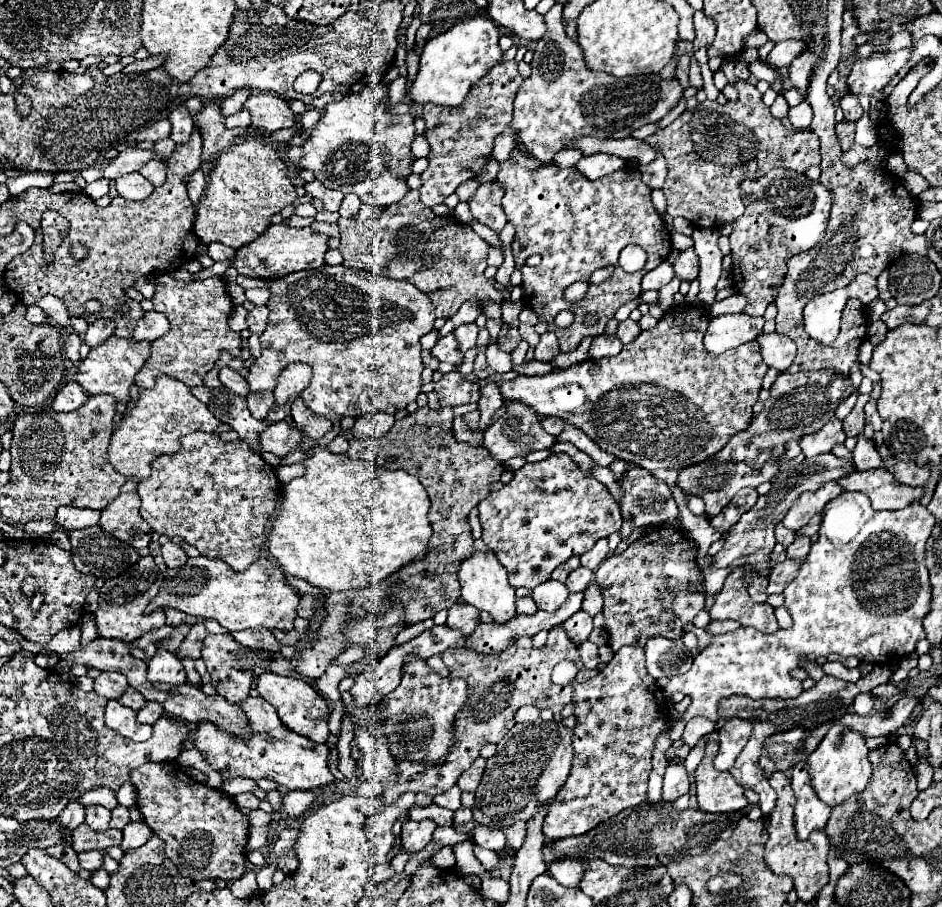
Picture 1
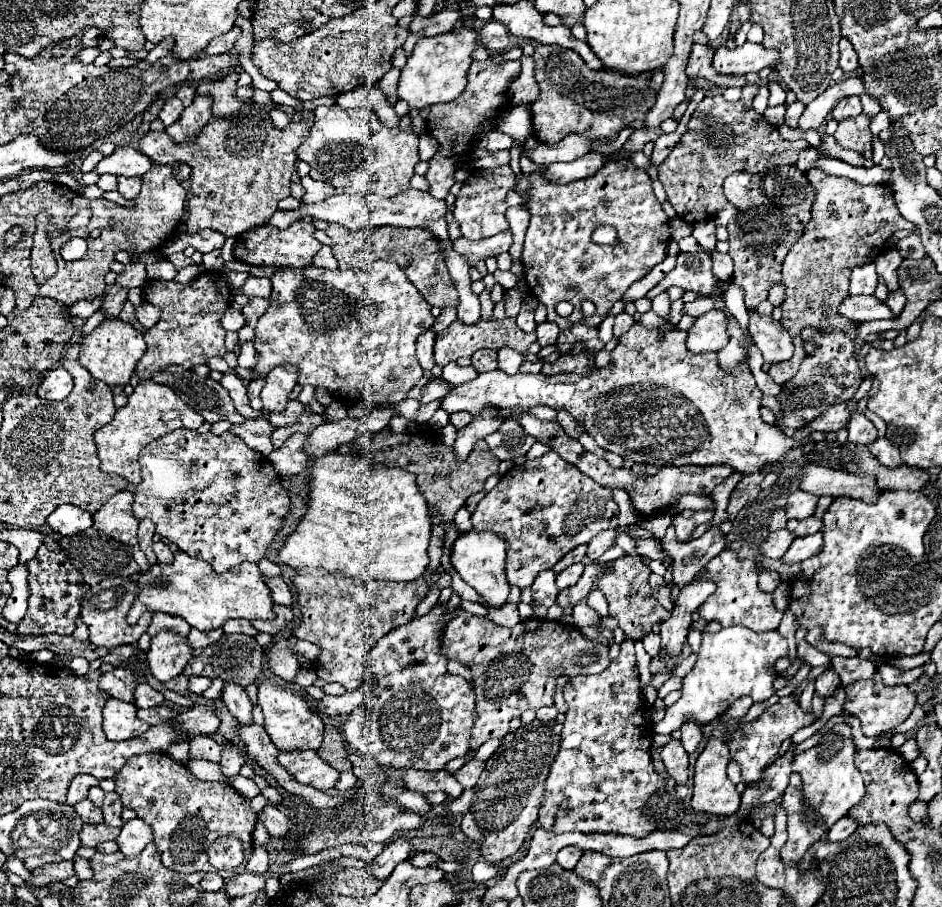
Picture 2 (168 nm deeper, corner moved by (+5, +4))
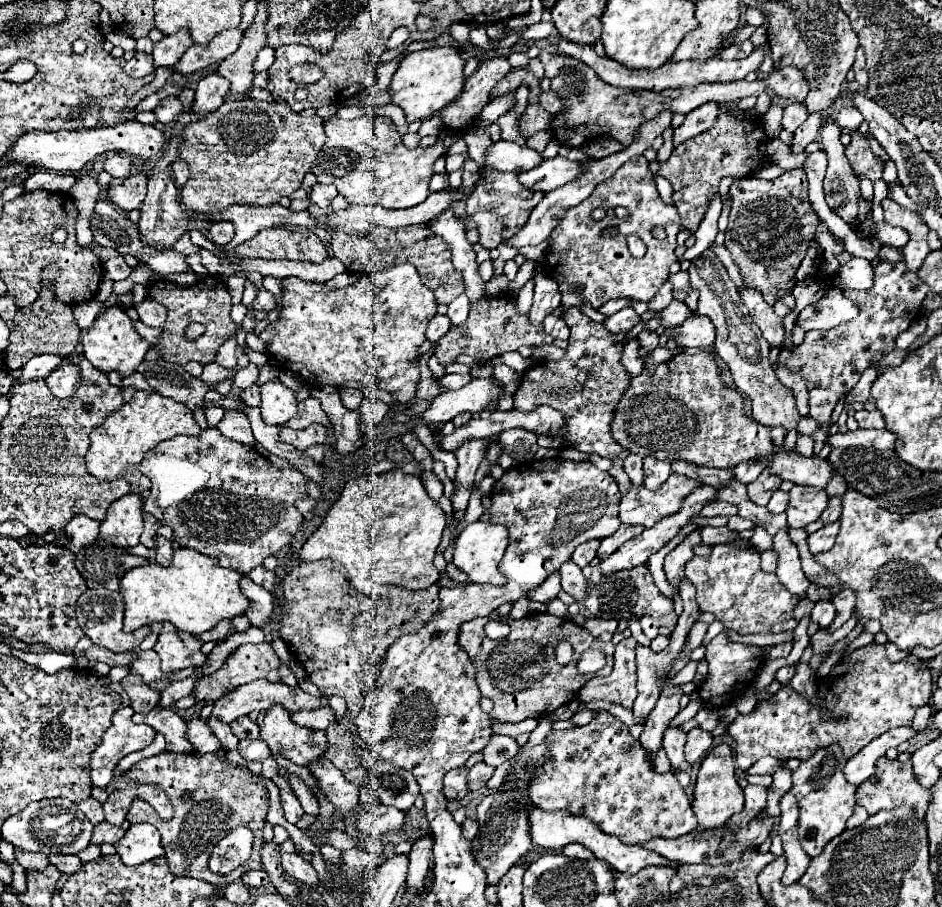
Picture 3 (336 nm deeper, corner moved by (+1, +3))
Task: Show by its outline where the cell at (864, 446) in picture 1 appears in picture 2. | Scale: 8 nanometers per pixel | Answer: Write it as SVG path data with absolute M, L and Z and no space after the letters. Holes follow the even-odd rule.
M857 411L851 413L847 431L849 431L849 443L853 443L853 445L869 447L873 443L873 439L877 437L873 423L863 413L857 413Z

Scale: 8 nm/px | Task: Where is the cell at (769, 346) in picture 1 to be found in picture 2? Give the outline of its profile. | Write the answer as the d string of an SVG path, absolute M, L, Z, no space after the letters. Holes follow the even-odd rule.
M751 313L749 331L767 363L779 363L791 359L793 355L791 335L773 317Z

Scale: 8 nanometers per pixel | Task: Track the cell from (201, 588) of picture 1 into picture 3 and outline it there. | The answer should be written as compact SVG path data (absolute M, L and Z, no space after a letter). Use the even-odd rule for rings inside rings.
M177 548L167 568L157 564L133 568L119 582L125 600L123 632L133 632L151 622L171 622L177 630L197 636L225 618L241 616L249 608L249 600L239 590L241 576L235 570L225 570L217 558L203 556L191 548Z

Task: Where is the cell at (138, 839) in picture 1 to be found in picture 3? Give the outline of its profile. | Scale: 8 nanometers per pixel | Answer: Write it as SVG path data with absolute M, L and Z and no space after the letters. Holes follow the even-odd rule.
M131 824L125 836L115 842L115 848L123 864L127 866L137 866L153 858L165 856L161 836L157 834L157 828L153 824Z

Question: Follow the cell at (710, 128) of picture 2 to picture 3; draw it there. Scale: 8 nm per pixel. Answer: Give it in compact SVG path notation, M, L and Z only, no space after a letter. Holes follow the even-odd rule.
M721 110L717 122L709 130L679 144L671 158L659 164L659 174L673 186L673 202L681 218L681 228L691 234L697 232L697 226L707 210L707 194L719 186L723 176L747 176L767 164L769 158L765 158L765 146L767 138L761 122L739 122L729 110Z

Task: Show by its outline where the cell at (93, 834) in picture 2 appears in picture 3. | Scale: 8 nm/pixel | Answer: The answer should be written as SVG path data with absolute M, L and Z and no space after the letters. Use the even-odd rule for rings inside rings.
M101 822L101 824L97 824L95 826L95 830L93 830L93 838L91 838L91 842L93 844L103 844L103 842L111 842L111 844L115 844L117 840L121 840L123 838L123 828L119 828L119 826L113 826L113 824L109 824L109 822Z

